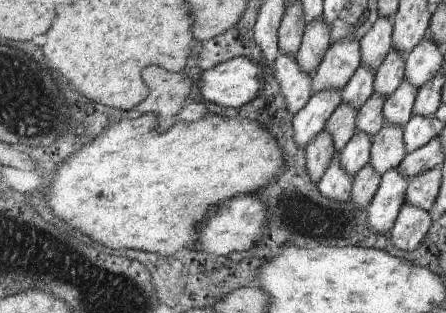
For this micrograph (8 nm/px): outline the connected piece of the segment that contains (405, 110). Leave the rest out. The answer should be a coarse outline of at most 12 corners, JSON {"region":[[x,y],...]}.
{"region":[[404,79],[387,97],[384,123],[404,127],[419,88]]}

